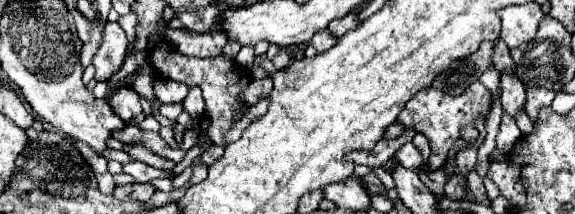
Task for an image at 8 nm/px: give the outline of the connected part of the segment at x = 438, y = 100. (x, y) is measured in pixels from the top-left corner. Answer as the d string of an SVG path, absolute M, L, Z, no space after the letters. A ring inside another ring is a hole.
M475 81L467 87L467 91L463 91L459 97L451 97L435 87L427 87L423 91L419 91L407 105L405 109L401 111L399 115L399 121L405 125L405 127L415 127L417 133L423 133L431 145L431 155L429 155L429 171L435 171L439 169L447 157L449 157L449 149L453 145L455 139L459 139L459 131L461 127L467 127L467 125L473 125L475 117L485 117L487 111L491 109L491 93L489 89L481 83L481 81Z

